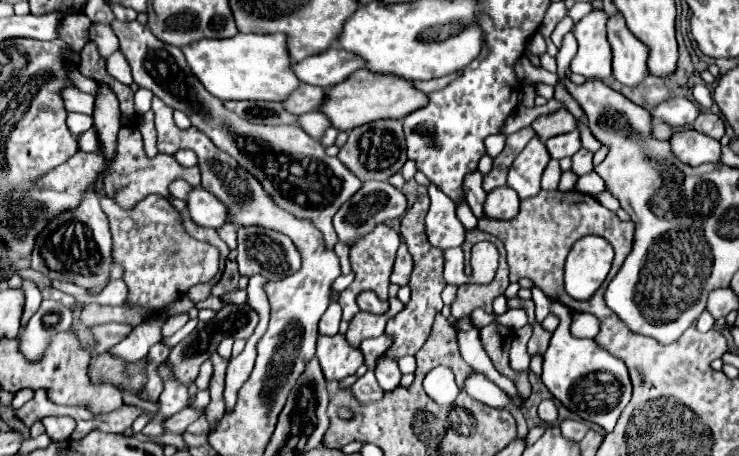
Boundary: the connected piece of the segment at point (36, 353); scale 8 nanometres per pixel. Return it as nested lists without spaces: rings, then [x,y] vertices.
[[[42,301],[36,315],[28,321],[28,325],[20,327],[18,341],[20,351],[28,361],[38,361],[48,349],[48,341],[56,333],[68,331],[72,327],[72,311],[58,301]]]

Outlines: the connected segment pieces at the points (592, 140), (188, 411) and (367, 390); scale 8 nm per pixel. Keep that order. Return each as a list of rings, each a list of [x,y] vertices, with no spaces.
[[[578,125],[578,131],[580,131],[580,137],[582,137],[582,145],[584,145],[588,151],[598,151],[598,149],[600,149],[600,141],[590,133],[588,127]]]
[[[186,407],[186,409],[182,409],[180,413],[176,413],[176,415],[172,415],[170,419],[166,419],[166,421],[164,421],[164,429],[166,429],[166,431],[172,431],[172,433],[182,433],[182,431],[186,431],[186,427],[188,427],[190,423],[194,423],[196,419],[200,419],[202,413],[204,413],[204,409]]]
[[[368,371],[364,377],[360,377],[352,387],[350,387],[352,397],[356,397],[356,401],[360,401],[360,405],[368,405],[372,401],[380,401],[384,397],[384,391],[380,389],[374,371]]]

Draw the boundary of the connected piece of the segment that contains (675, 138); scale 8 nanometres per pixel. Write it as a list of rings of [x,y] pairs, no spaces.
[[[684,131],[672,135],[670,149],[680,161],[692,167],[698,167],[702,163],[720,163],[722,157],[720,141],[710,139],[708,135],[702,135],[698,131]]]

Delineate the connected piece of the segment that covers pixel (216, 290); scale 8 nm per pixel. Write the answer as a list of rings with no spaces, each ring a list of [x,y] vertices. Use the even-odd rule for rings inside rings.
[[[234,253],[226,259],[226,267],[224,267],[224,273],[220,277],[220,281],[212,287],[212,295],[222,295],[222,293],[228,293],[228,291],[234,291],[238,289],[238,265],[234,261]]]

